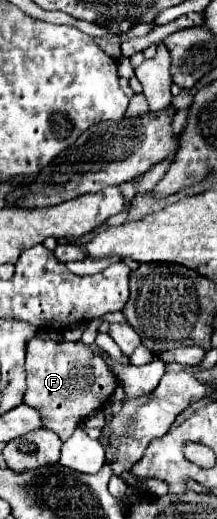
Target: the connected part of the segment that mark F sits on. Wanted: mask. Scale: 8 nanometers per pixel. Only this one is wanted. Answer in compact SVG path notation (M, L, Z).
M33 338L27 344L27 392L25 404L41 412L43 426L67 440L83 418L107 406L115 380L107 364L81 342L55 342Z

